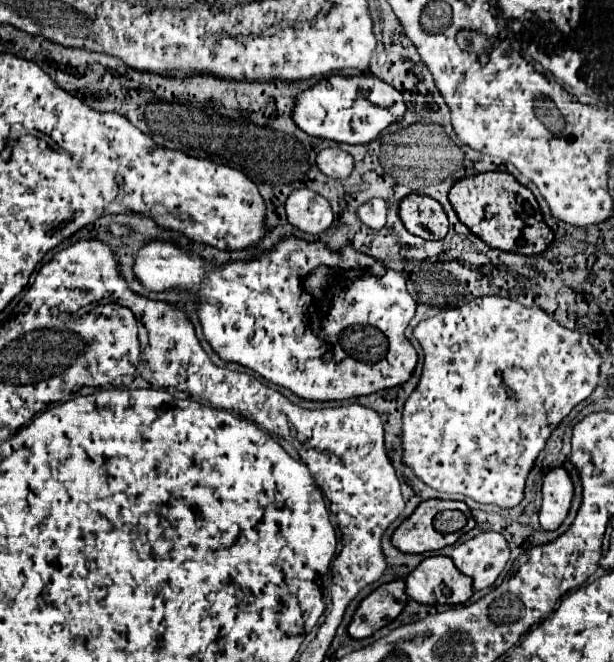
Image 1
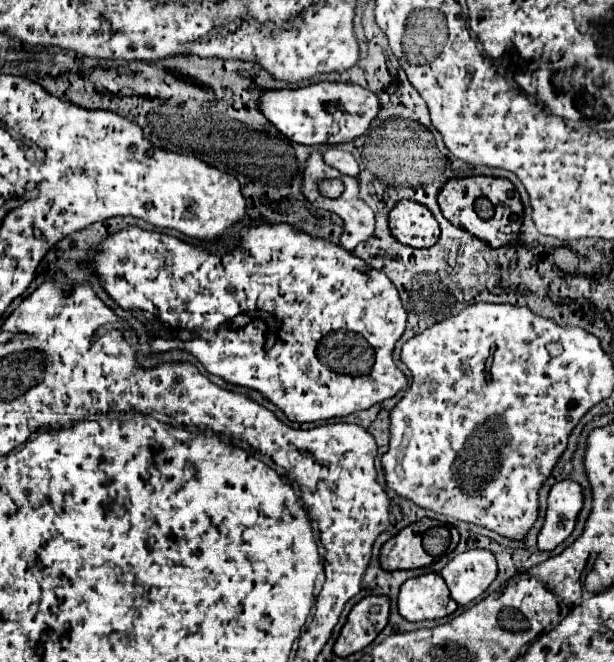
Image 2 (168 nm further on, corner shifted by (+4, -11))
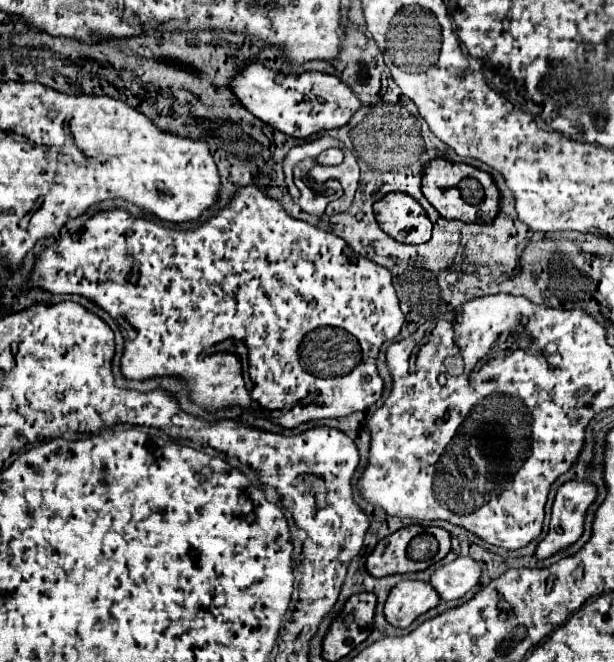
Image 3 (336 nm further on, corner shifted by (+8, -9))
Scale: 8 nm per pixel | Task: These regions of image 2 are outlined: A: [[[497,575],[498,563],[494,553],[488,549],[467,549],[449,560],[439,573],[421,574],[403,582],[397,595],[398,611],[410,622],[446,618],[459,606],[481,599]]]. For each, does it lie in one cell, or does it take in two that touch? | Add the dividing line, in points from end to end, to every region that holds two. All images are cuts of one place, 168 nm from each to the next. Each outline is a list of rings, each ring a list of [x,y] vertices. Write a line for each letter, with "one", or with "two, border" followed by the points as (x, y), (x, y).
A: two, border (439, 573), (451, 597), (459, 605)

